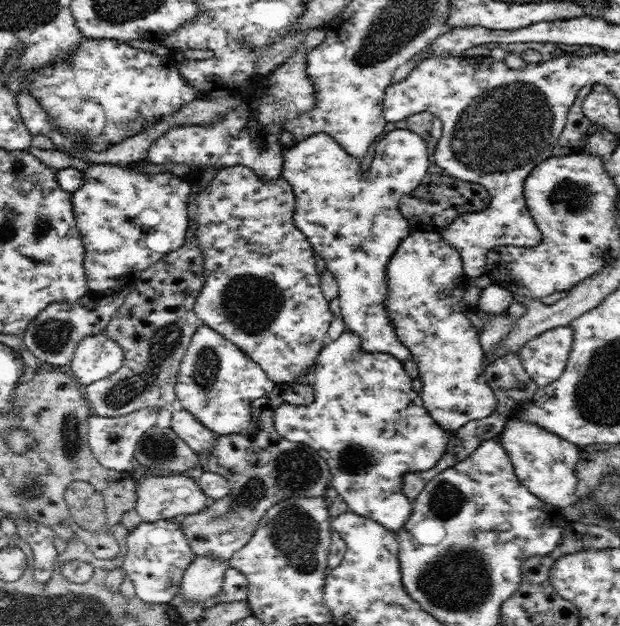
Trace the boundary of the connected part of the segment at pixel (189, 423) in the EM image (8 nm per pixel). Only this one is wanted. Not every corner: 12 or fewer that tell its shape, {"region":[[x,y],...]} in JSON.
{"region":[[185,409],[171,427],[197,455],[213,450],[217,435]]}

